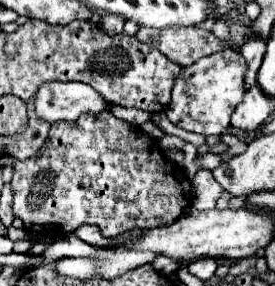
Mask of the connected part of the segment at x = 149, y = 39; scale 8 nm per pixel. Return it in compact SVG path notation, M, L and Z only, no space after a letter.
M139 28L135 38L143 44L161 50L165 56L169 56L173 62L181 66L189 66L199 58L225 48L225 42L217 40L215 34L205 28L189 28L189 30Z

